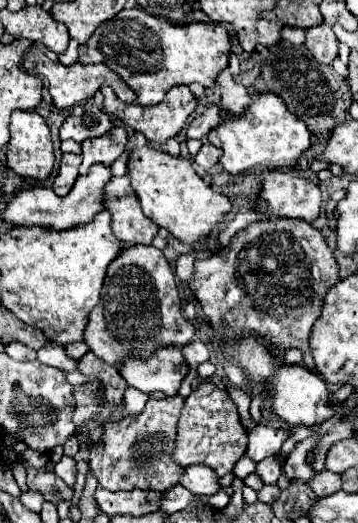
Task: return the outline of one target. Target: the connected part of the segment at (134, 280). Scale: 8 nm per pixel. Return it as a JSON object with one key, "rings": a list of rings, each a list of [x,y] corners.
{"rings":[[[153,245],[127,247],[111,265],[103,283],[99,305],[89,313],[85,329],[85,343],[89,349],[109,365],[121,365],[129,355],[147,359],[157,347],[191,343],[195,327],[181,315],[181,301],[175,275],[161,253]]]}

